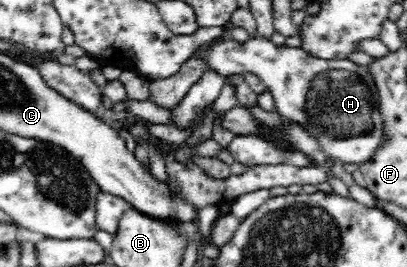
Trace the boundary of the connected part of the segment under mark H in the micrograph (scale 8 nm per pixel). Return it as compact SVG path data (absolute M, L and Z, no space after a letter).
M264 36L248 39L239 43L232 38L224 40L214 46L203 45L196 50L198 55L206 57L210 66L220 74L233 76L244 74L246 77L256 75L267 87L267 92L275 100L277 112L284 118L290 119L300 125L312 136L316 137L326 156L344 164L362 165L372 161L379 152L378 148L386 142L384 119L380 113L380 95L376 88L376 81L368 67L358 65L348 60L324 60L320 57L310 56L303 48L289 48L286 45L274 44Z

